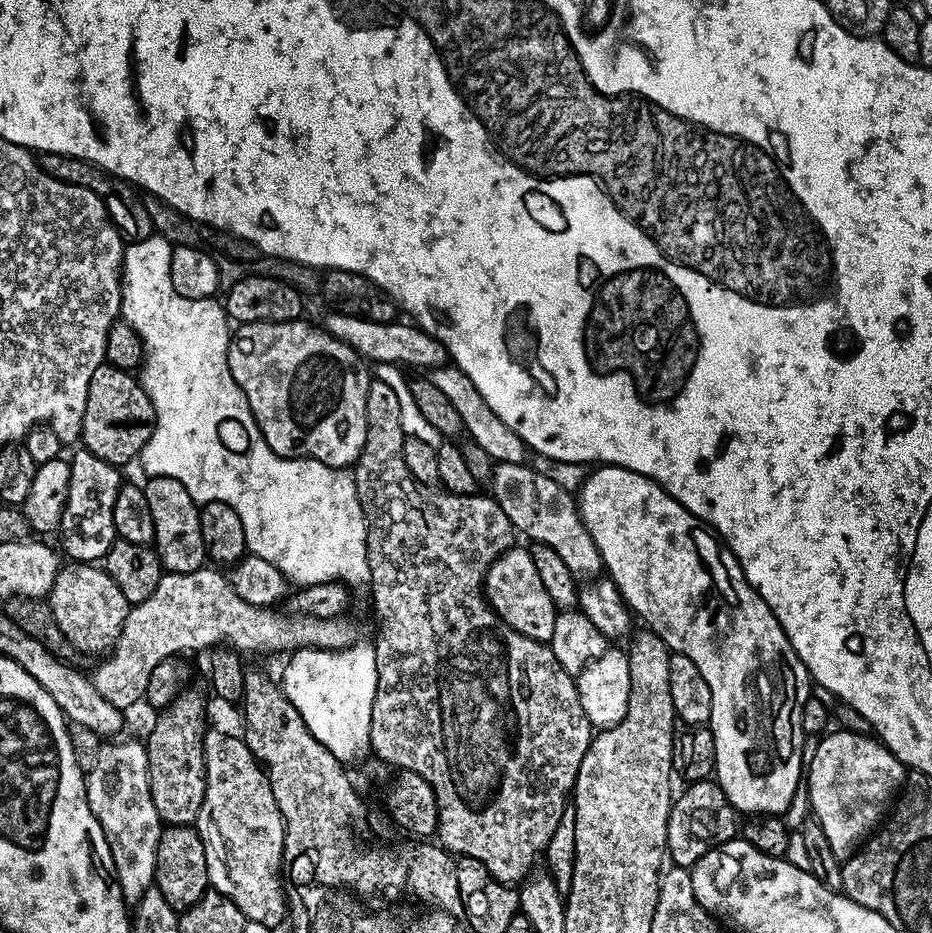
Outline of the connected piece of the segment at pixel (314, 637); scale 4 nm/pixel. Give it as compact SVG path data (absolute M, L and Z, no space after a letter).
M205 566L194 570L190 574L178 574L177 572L170 572L161 575L158 586L154 590L154 594L150 594L150 598L146 598L146 602L141 604L134 604L129 607L128 617L126 622L122 626L122 634L116 640L116 647L111 649L110 655L96 668L96 673L91 673L90 679L92 685L98 690L98 694L102 694L102 698L106 698L106 702L110 702L116 708L121 710L127 710L132 708L136 703L141 703L144 700L144 691L146 690L146 682L150 682L150 673L154 670L154 666L158 666L158 662L162 662L166 658L171 656L180 656L185 654L184 652L192 652L195 648L211 649L213 646L227 646L229 649L235 649L240 654L246 654L246 652L284 652L283 654L291 654L297 652L300 648L326 648L329 650L343 650L353 647L357 643L356 640L356 628L347 620L347 615L344 614L325 614L322 616L313 616L311 614L289 614L287 611L276 612L275 607L259 608L253 604L247 604L242 602L242 598L238 598L238 594L232 589L232 585L228 583L227 577L215 567Z

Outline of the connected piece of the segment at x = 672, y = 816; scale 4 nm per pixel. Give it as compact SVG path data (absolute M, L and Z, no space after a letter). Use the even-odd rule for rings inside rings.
M715 779L697 780L689 783L684 793L677 795L668 815L668 846L666 856L677 868L691 868L711 848L733 839L738 832L738 813Z

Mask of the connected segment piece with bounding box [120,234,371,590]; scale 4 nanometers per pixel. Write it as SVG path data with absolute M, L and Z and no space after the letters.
M153 234L145 238L145 240L131 241L125 247L122 265L120 316L123 323L127 324L140 337L142 367L139 369L138 376L142 381L145 394L150 397L153 406L156 407L156 422L152 437L146 442L146 446L140 449L138 457L139 463L144 463L145 477L165 476L166 478L174 478L178 482L182 482L182 486L186 486L190 498L200 506L214 501L226 502L242 520L243 533L246 534L247 540L247 551L257 559L266 560L275 565L281 573L291 578L295 585L307 587L310 584L323 584L341 580L349 589L367 589L371 583L368 564L368 520L361 506L361 500L358 498L355 473L348 468L326 466L325 463L318 462L316 459L300 457L298 459L285 460L284 457L274 454L270 450L270 446L266 446L266 442L260 436L260 428L257 426L254 417L252 417L252 411L246 402L244 392L236 385L228 369L230 321L223 307L215 299L191 300L190 298L182 298L182 294L175 292L170 282L172 250L173 245L169 244L165 236Z

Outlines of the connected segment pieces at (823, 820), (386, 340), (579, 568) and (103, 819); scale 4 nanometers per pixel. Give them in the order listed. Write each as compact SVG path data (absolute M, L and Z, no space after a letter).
M835 731L821 739L813 760L806 764L806 783L811 815L822 826L834 858L843 862L857 853L857 845L868 840L885 819L904 787L906 769L879 739Z
M332 310L332 313L322 321L322 327L334 338L346 342L346 346L353 348L360 357L373 365L405 366L404 364L409 364L410 367L416 368L412 370L431 370L447 365L450 360L448 351L436 337L429 335L428 332L424 332L411 322L387 324L383 318L374 320L354 318L339 310Z
M497 463L490 483L492 499L498 502L498 506L502 506L506 518L510 518L513 529L519 535L521 532L522 535L529 536L529 541L544 544L550 550L554 550L554 554L558 554L558 558L562 558L562 562L566 562L566 566L570 566L573 576L577 578L583 578L583 576L588 576L584 578L595 577L602 568L600 555L587 530L585 530L584 523L580 521L580 509L574 501L573 493L571 496L558 481L551 480L546 473L535 472L534 469L528 467L524 464Z
M112 738L101 743L91 768L87 769L84 793L94 818L98 818L98 822L106 834L106 842L110 846L110 854L112 855L114 879L120 886L124 903L128 906L134 906L142 898L142 894L146 894L146 890L153 887L156 879L156 851L160 841L162 821L158 810L154 810L154 802L150 798L147 747L141 741L139 744L136 740L120 739Z

